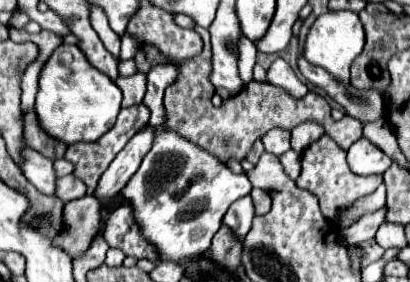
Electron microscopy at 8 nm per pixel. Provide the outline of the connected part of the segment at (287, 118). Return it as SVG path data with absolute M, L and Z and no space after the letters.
M195 26L193 30L203 38L203 50L199 56L189 58L189 62L187 60L171 62L151 44L143 44L135 56L139 72L143 72L143 74L147 74L149 68L153 68L157 64L173 64L177 68L175 82L171 86L167 86L167 90L165 90L165 110L167 110L167 118L169 118L169 130L177 130L177 134L189 138L191 142L209 150L211 154L217 154L221 158L221 162L227 162L229 158L243 160L245 154L249 152L249 148L253 146L253 142L259 140L261 134L265 134L267 130L271 130L271 128L293 130L297 124L301 124L305 120L319 122L325 128L325 132L329 136L333 136L333 140L343 150L349 150L349 146L353 142L363 138L363 124L349 116L335 122L331 118L331 108L329 108L327 100L321 98L319 94L309 92L303 98L293 98L283 88L267 84L267 82L253 80L247 86L243 86L243 90L239 94L235 94L231 100L227 100L219 108L215 108L211 104L211 96L215 93L215 88L209 82L209 74L212 70L210 33L201 26Z

